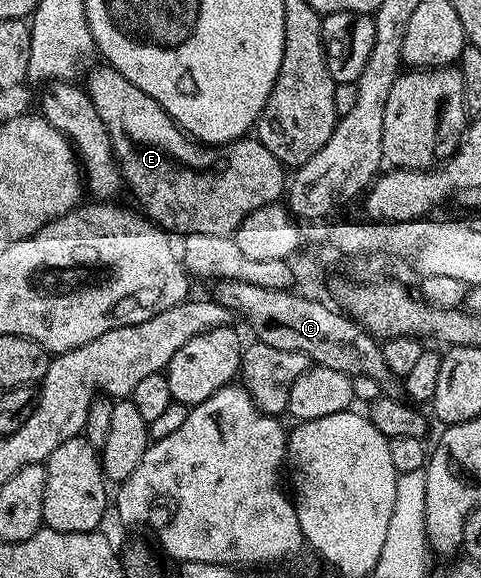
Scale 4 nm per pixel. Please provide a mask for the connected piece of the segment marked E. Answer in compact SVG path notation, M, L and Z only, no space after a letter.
M101 64L84 81L84 89L96 108L96 116L104 124L113 147L113 157L120 167L121 177L130 185L134 198L139 202L141 213L145 214L155 226L178 236L188 234L228 234L233 235L240 223L256 208L278 202L288 186L288 174L280 160L264 148L257 137L243 136L235 142L218 145L207 144L190 137L175 122L174 118L148 96L140 92L132 80L109 64Z

